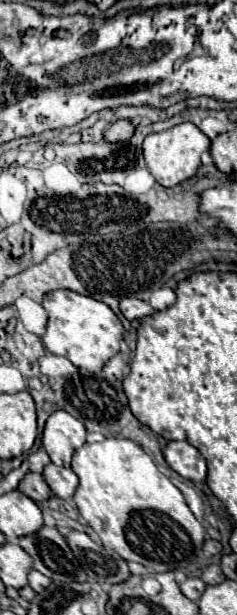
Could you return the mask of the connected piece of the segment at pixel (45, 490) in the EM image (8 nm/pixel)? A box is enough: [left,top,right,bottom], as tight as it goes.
[19,473,53,503]

